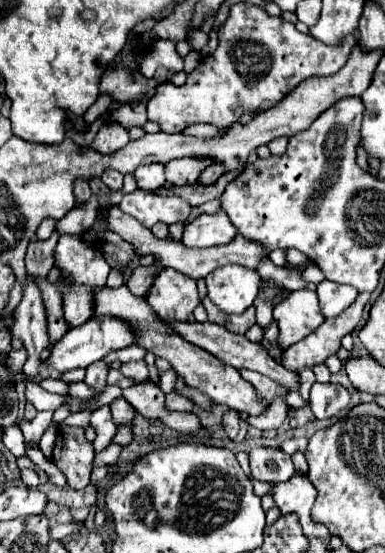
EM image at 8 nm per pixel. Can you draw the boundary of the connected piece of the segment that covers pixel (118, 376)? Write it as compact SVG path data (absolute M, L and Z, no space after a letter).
M110 369L108 371L108 377L106 377L106 383L108 385L118 385L118 387L130 387L130 385L134 385L134 381L130 381L130 379L126 379L118 369Z

